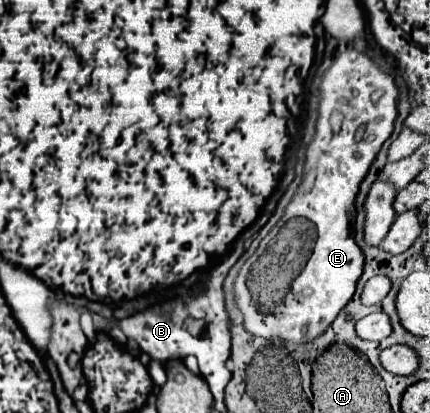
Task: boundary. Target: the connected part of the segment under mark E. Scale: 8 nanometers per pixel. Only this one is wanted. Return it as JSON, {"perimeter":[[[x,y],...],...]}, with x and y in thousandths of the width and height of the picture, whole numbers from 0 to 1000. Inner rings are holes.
{"perimeter":[[[798,104],[786,107],[777,126],[774,157],[763,157],[753,126],[751,148],[716,218],[742,232],[735,262],[740,283],[730,291],[733,327],[714,351],[707,395],[709,419],[733,419],[733,443],[723,458],[695,458],[649,535],[660,547],[677,525],[702,525],[730,542],[735,581],[719,642],[709,642],[709,651],[686,671],[677,700],[658,719],[658,734],[649,734],[635,758],[598,753],[570,690],[574,656],[556,656],[542,685],[547,738],[565,763],[570,801],[616,821],[677,826],[686,835],[751,811],[751,801],[784,772],[788,753],[826,709],[826,685],[844,656],[844,613],[816,574],[816,540],[802,535],[826,525],[821,492],[835,443],[853,424],[877,366],[909,327],[914,293],[923,283],[923,215],[914,191],[877,167],[877,157],[844,123],[823,116],[798,123]],[[802,283],[840,303],[798,303]],[[858,327],[867,327],[863,341],[853,341]]]}

